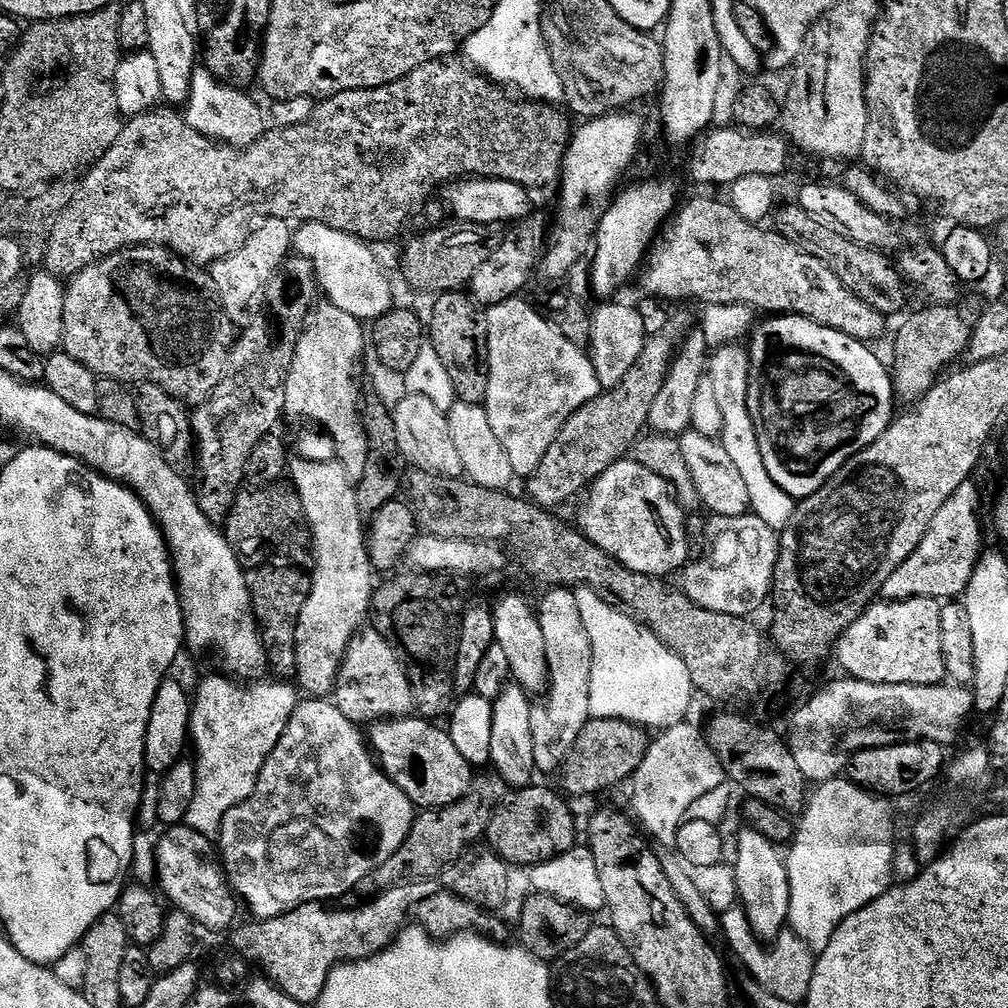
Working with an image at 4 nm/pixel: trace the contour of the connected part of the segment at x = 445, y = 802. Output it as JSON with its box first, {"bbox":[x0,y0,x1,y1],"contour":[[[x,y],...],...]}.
{"bbox":[370,718,474,810],"contour":[[[384,718],[371,725],[370,747],[385,774],[420,810],[449,808],[467,795],[473,785],[474,769],[458,754],[451,735],[417,718]]]}

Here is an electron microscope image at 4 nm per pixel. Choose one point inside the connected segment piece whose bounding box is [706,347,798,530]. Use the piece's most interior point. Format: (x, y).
(730, 372)

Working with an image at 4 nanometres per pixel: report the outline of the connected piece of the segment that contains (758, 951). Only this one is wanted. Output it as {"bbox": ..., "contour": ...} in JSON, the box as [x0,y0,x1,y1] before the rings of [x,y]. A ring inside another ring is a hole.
{"bbox":[720,908,816,1006],"contour":[[[740,908],[728,909],[721,915],[720,920],[722,932],[735,958],[746,968],[755,983],[793,1006],[807,999],[816,957],[811,945],[790,930],[781,931],[768,943],[763,944],[752,931],[749,920]]]}

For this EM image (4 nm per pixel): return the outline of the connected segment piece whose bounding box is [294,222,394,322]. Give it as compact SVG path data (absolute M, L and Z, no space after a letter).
M319 222L301 223L298 236L295 251L300 251L312 263L316 280L328 295L325 296L327 303L338 306L338 310L346 310L346 314L354 314L354 318L362 322L378 321L393 311L392 284L361 237Z

